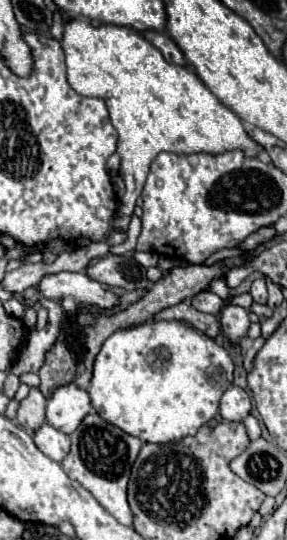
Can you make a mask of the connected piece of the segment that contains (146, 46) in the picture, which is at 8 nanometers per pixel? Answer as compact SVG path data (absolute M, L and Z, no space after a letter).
M72 18L64 24L60 46L66 54L68 84L80 96L102 98L108 106L112 126L118 130L118 154L122 158L120 176L124 178L126 192L116 208L114 230L128 230L148 168L160 152L194 154L240 148L246 156L256 156L262 150L262 146L248 136L240 118L204 86L194 70L168 64L160 50L134 28L96 28L90 20Z

